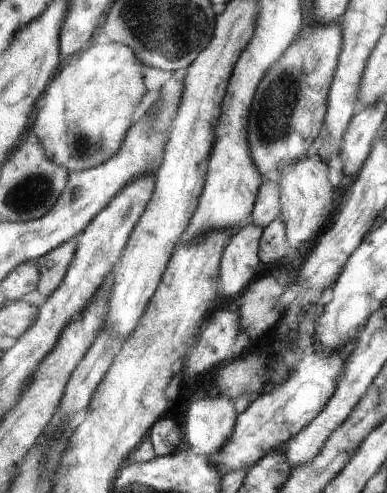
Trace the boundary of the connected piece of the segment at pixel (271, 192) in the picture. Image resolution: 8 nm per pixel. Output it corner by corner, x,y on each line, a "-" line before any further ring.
270,182
262,186
261,193
258,196
258,205
254,210
251,224
262,226
264,230
273,224
283,215
281,204
282,187
279,183

